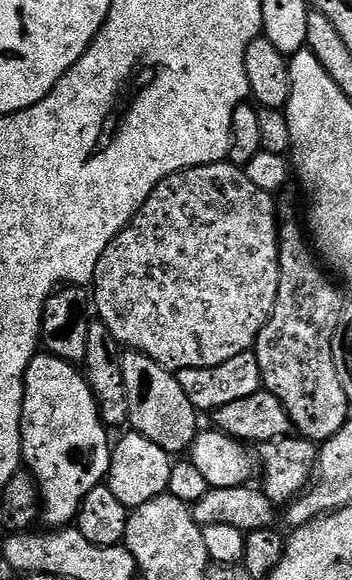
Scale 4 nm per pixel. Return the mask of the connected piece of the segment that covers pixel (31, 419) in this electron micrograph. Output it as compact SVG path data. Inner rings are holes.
M36 355L23 376L22 464L39 484L41 517L51 527L67 527L78 518L85 495L106 482L111 466L113 445L107 442L108 426L99 417L99 404L86 376L75 369L72 362L60 357Z

